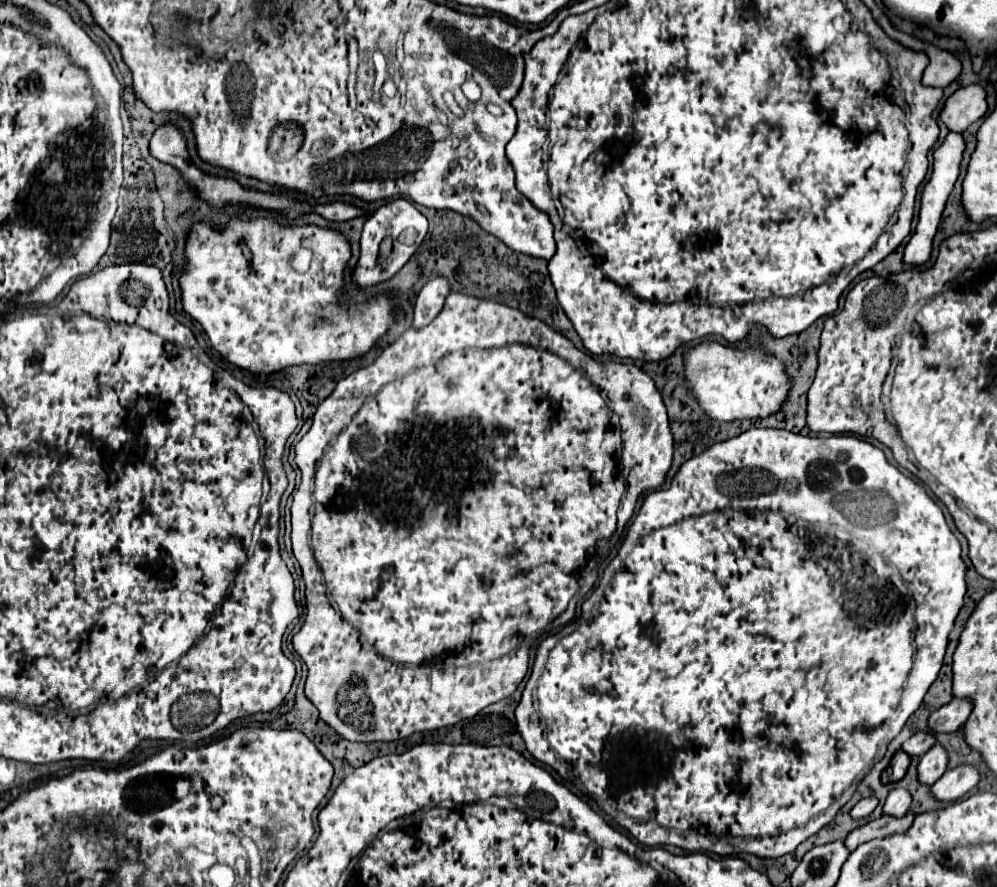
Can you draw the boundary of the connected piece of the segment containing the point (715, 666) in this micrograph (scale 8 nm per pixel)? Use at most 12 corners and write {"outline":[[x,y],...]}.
{"outline":[[878,446],[644,496],[514,710],[644,846],[780,858],[962,608]]}

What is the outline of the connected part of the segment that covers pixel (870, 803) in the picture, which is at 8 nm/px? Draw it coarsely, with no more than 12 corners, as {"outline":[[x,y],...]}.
{"outline":[[876,798],[860,800],[850,816],[860,820],[874,812],[878,806]]}

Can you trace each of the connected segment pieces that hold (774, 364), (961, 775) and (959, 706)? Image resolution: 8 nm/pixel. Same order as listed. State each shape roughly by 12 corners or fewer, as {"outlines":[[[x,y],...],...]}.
{"outlines":[[[704,342],[684,356],[704,414],[776,414],[784,364],[762,350]],[[958,766],[930,786],[940,802],[956,802],[978,784],[976,768]],[[954,698],[928,718],[932,732],[956,732],[972,712],[972,702]]]}

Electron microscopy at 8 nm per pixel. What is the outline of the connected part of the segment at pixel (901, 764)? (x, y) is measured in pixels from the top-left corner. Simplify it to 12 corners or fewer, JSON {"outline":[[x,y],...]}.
{"outline":[[898,750],[890,762],[890,782],[904,778],[910,756]]}

